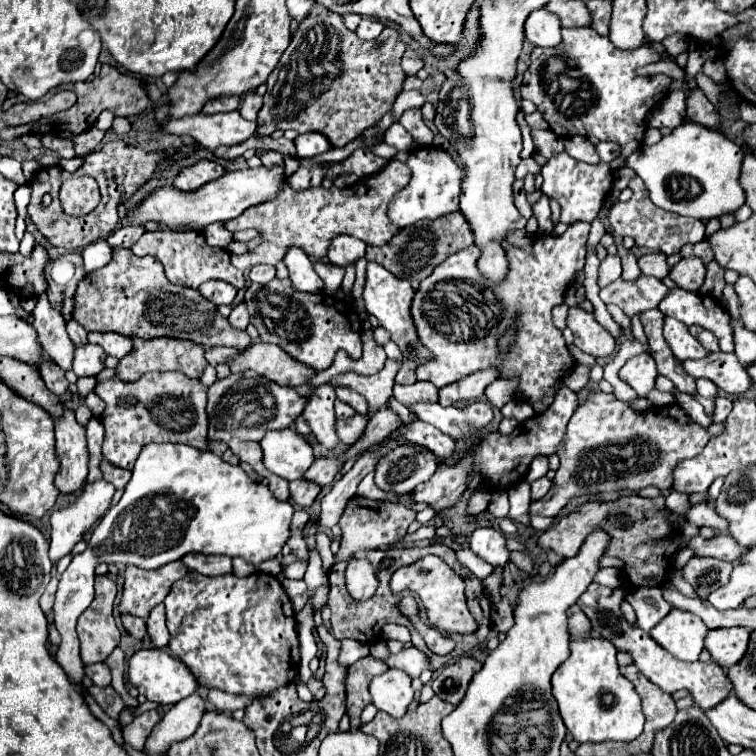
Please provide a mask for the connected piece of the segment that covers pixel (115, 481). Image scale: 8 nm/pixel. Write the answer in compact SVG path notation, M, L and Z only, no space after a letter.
M106 459L100 461L100 471L102 471L102 477L108 483L112 483L116 489L124 489L126 483L130 481L130 477L132 477L132 471L124 471L120 467L112 467Z

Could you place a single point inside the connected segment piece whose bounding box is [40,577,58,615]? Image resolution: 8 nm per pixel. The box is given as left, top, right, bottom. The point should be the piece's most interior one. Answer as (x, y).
(47, 601)

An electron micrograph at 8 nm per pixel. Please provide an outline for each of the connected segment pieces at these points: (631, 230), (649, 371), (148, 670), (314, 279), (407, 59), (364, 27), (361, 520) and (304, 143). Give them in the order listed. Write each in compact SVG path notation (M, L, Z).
M632 177L628 183L628 189L633 192L632 199L626 203L616 203L610 211L610 225L614 227L616 235L630 235L637 246L656 247L656 251L662 251L666 255L680 253L680 249L684 245L698 243L704 239L704 231L702 231L704 225L700 219L680 217L676 213L656 209L656 205L650 200L646 186L640 181L640 177Z
M640 353L626 361L626 365L620 369L620 379L626 381L640 397L644 397L650 389L654 389L656 379L656 363L648 353Z
M140 649L138 653L132 655L130 665L128 665L128 675L132 685L138 687L138 691L142 695L146 695L148 701L156 701L160 705L174 705L180 699L192 695L200 683L196 679L196 675L192 673L192 669L188 665L184 665L180 659L172 657L168 651L164 649Z
M290 249L284 257L284 263L288 267L288 279L292 283L292 289L298 293L320 293L322 291L322 279L316 275L312 261L308 259L302 249Z
M406 49L404 57L402 57L402 69L404 69L404 73L406 75L416 75L422 69L422 65L424 63L422 63L420 55L416 51L412 51L412 49Z
M362 17L358 29L356 29L356 35L364 41L370 41L370 39L378 39L378 35L382 33L384 25L378 21L378 19L370 19L370 17Z
M352 497L346 505L346 511L340 519L342 541L336 561L350 561L352 555L360 549L378 549L382 545L390 545L407 534L408 525L416 519L416 511L408 509L402 503L386 503L386 501L370 501L364 497Z
M304 133L294 139L296 145L296 157L298 159L310 159L314 155L320 155L328 151L328 141L320 137L320 133Z

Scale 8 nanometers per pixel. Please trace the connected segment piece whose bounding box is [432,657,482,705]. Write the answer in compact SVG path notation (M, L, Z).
M460 657L456 663L450 663L440 671L440 675L432 681L432 689L440 699L452 705L458 705L466 695L470 679L480 669L482 669L482 663L478 663L476 659Z

